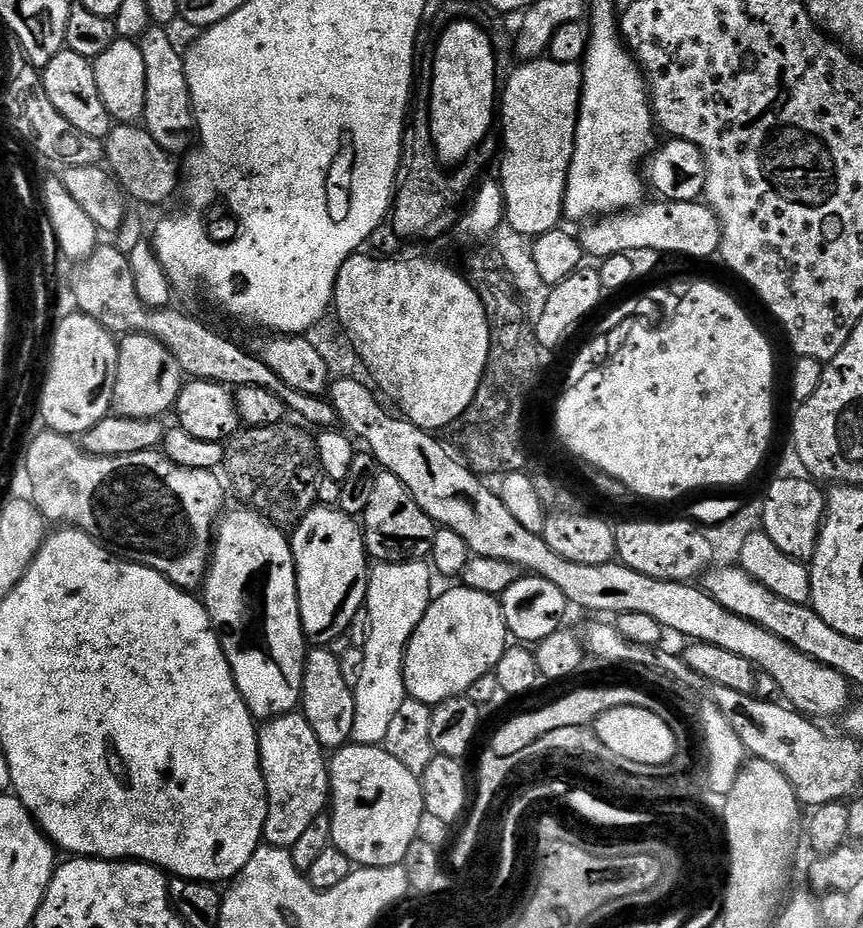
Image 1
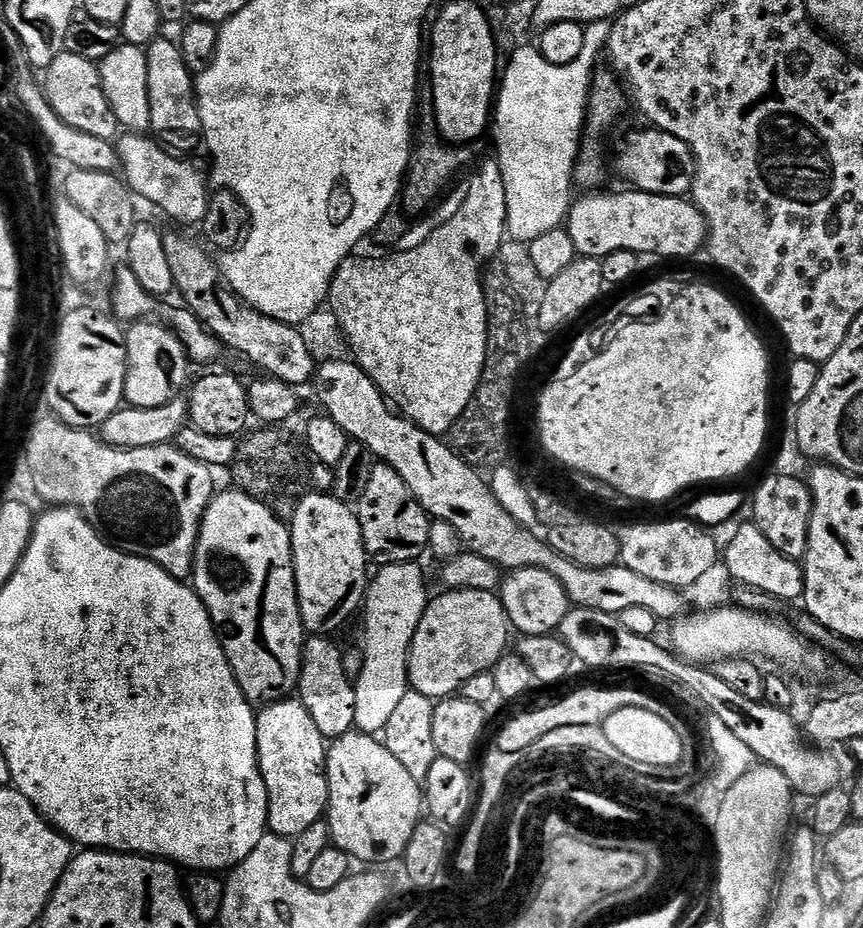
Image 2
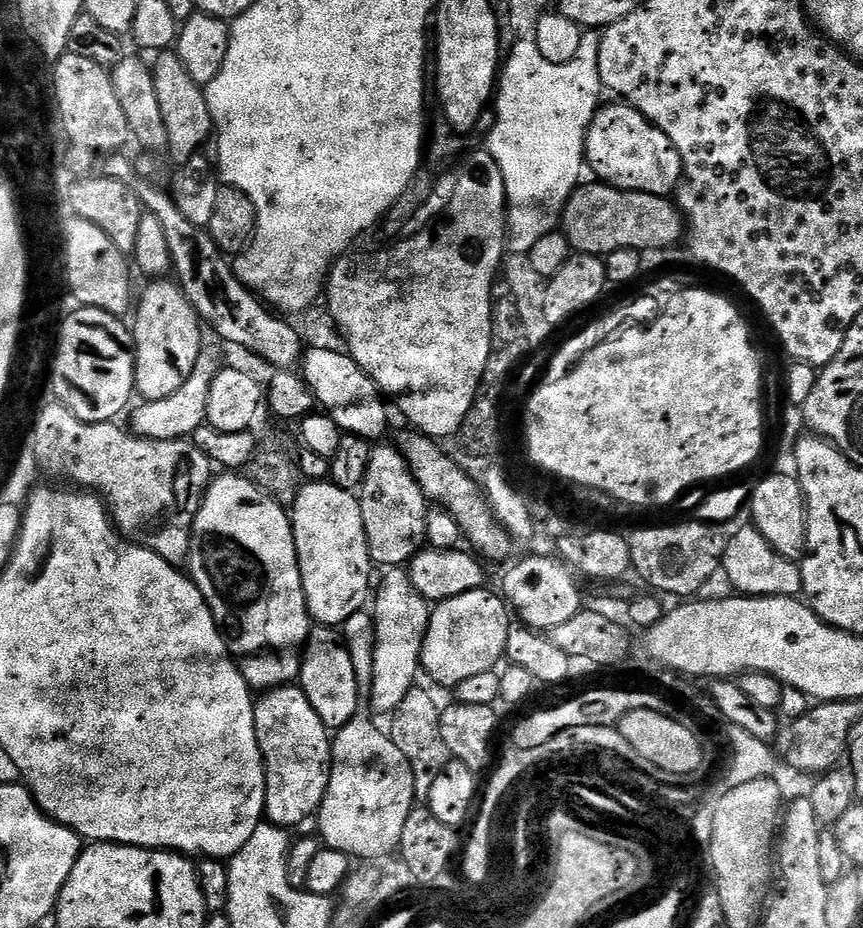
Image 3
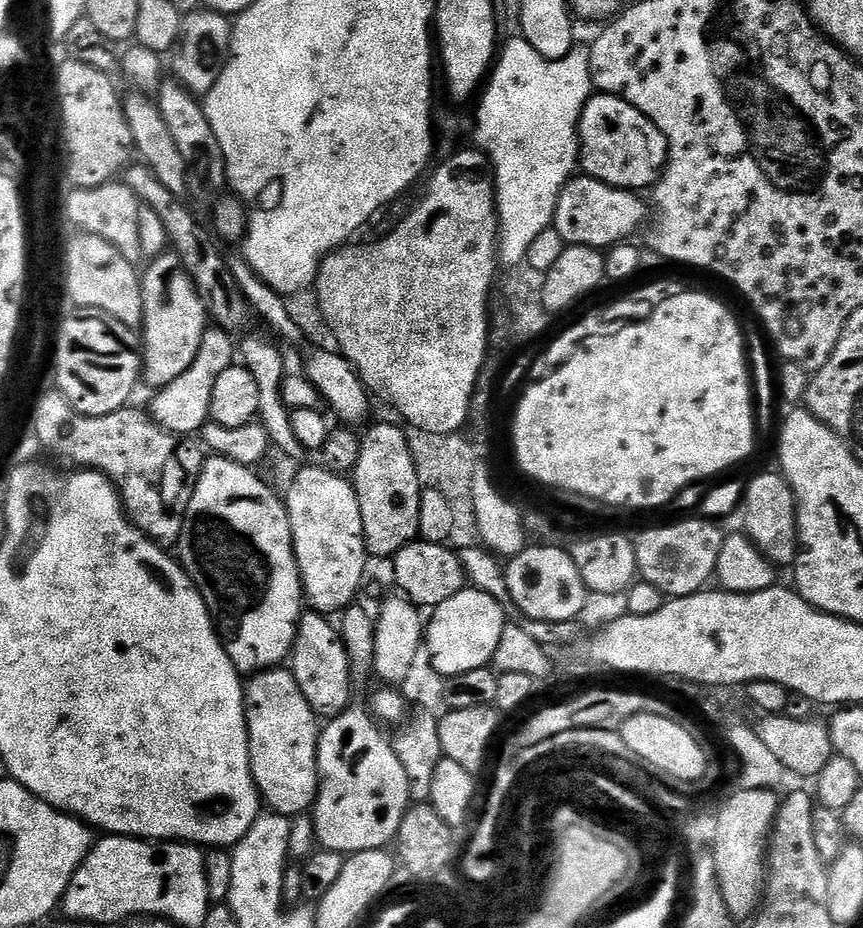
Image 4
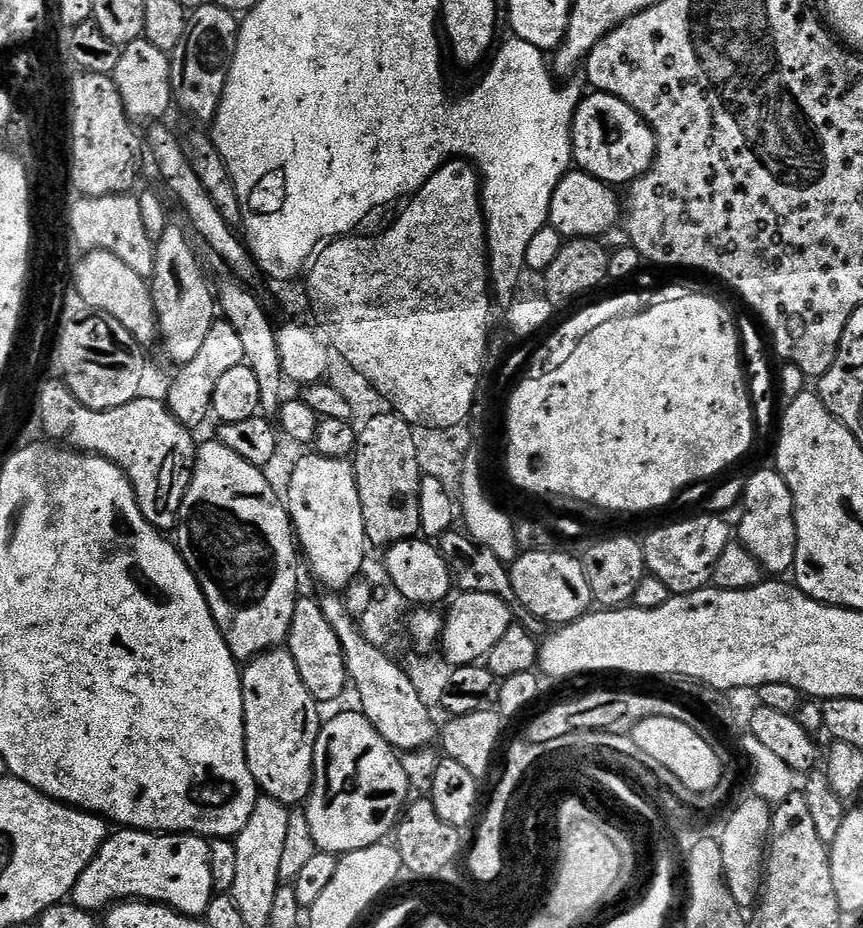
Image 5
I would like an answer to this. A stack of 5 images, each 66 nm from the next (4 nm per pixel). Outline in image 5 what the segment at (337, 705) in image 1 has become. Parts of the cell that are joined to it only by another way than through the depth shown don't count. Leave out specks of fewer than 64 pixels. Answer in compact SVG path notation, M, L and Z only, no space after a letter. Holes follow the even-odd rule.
M301 595L294 606L294 618L290 622L290 630L286 641L286 651L294 658L294 666L298 666L298 674L302 674L302 682L306 682L306 690L321 705L336 700L348 688L350 681L347 672L343 645L338 640L334 627L326 620L319 599Z

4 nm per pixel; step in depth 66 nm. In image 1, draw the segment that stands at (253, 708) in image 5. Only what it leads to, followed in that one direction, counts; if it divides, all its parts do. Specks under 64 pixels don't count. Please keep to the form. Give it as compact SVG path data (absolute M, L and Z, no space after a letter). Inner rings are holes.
M299 711L267 721L258 735L260 769L264 775L264 792L268 796L263 843L290 850L314 818L329 807L330 764L326 750L318 742L314 730L310 730L310 722Z

